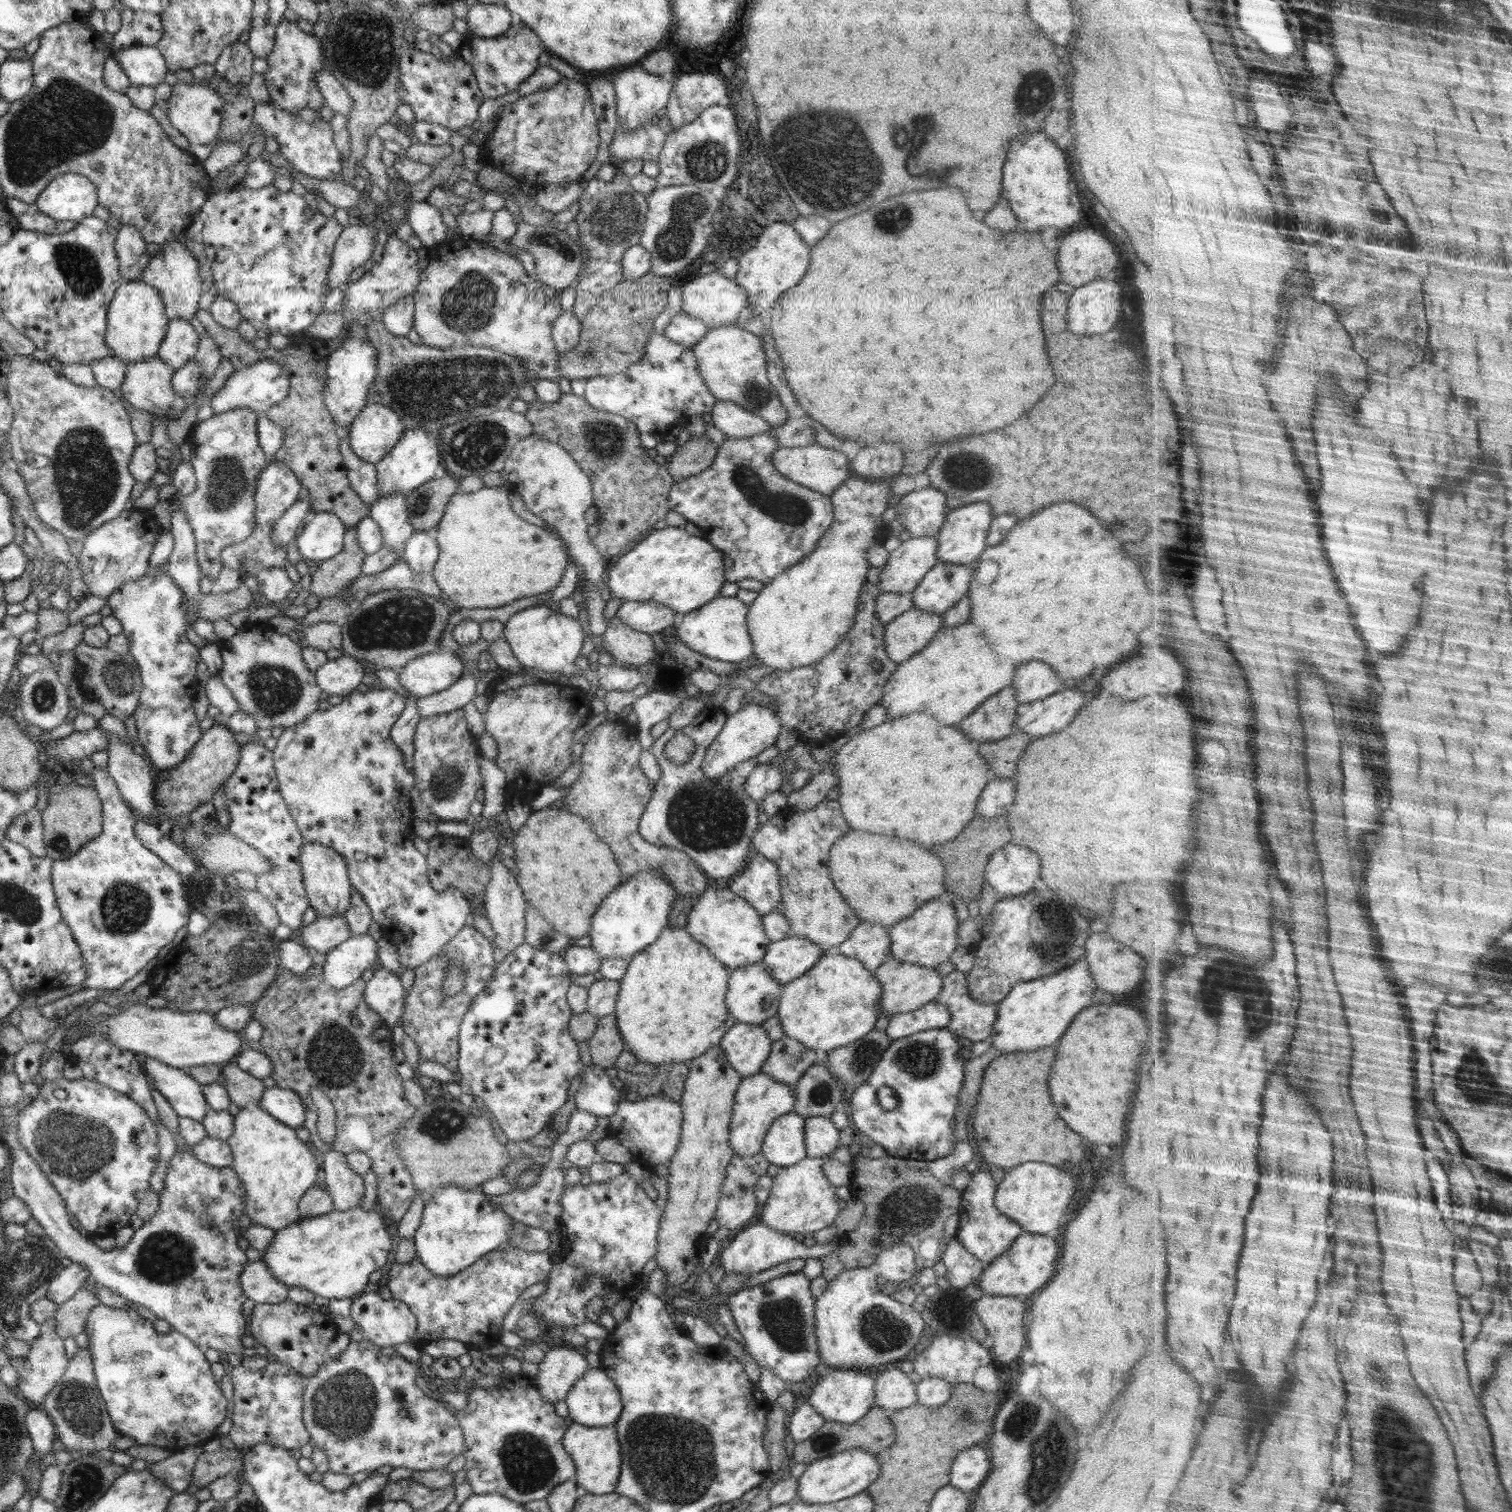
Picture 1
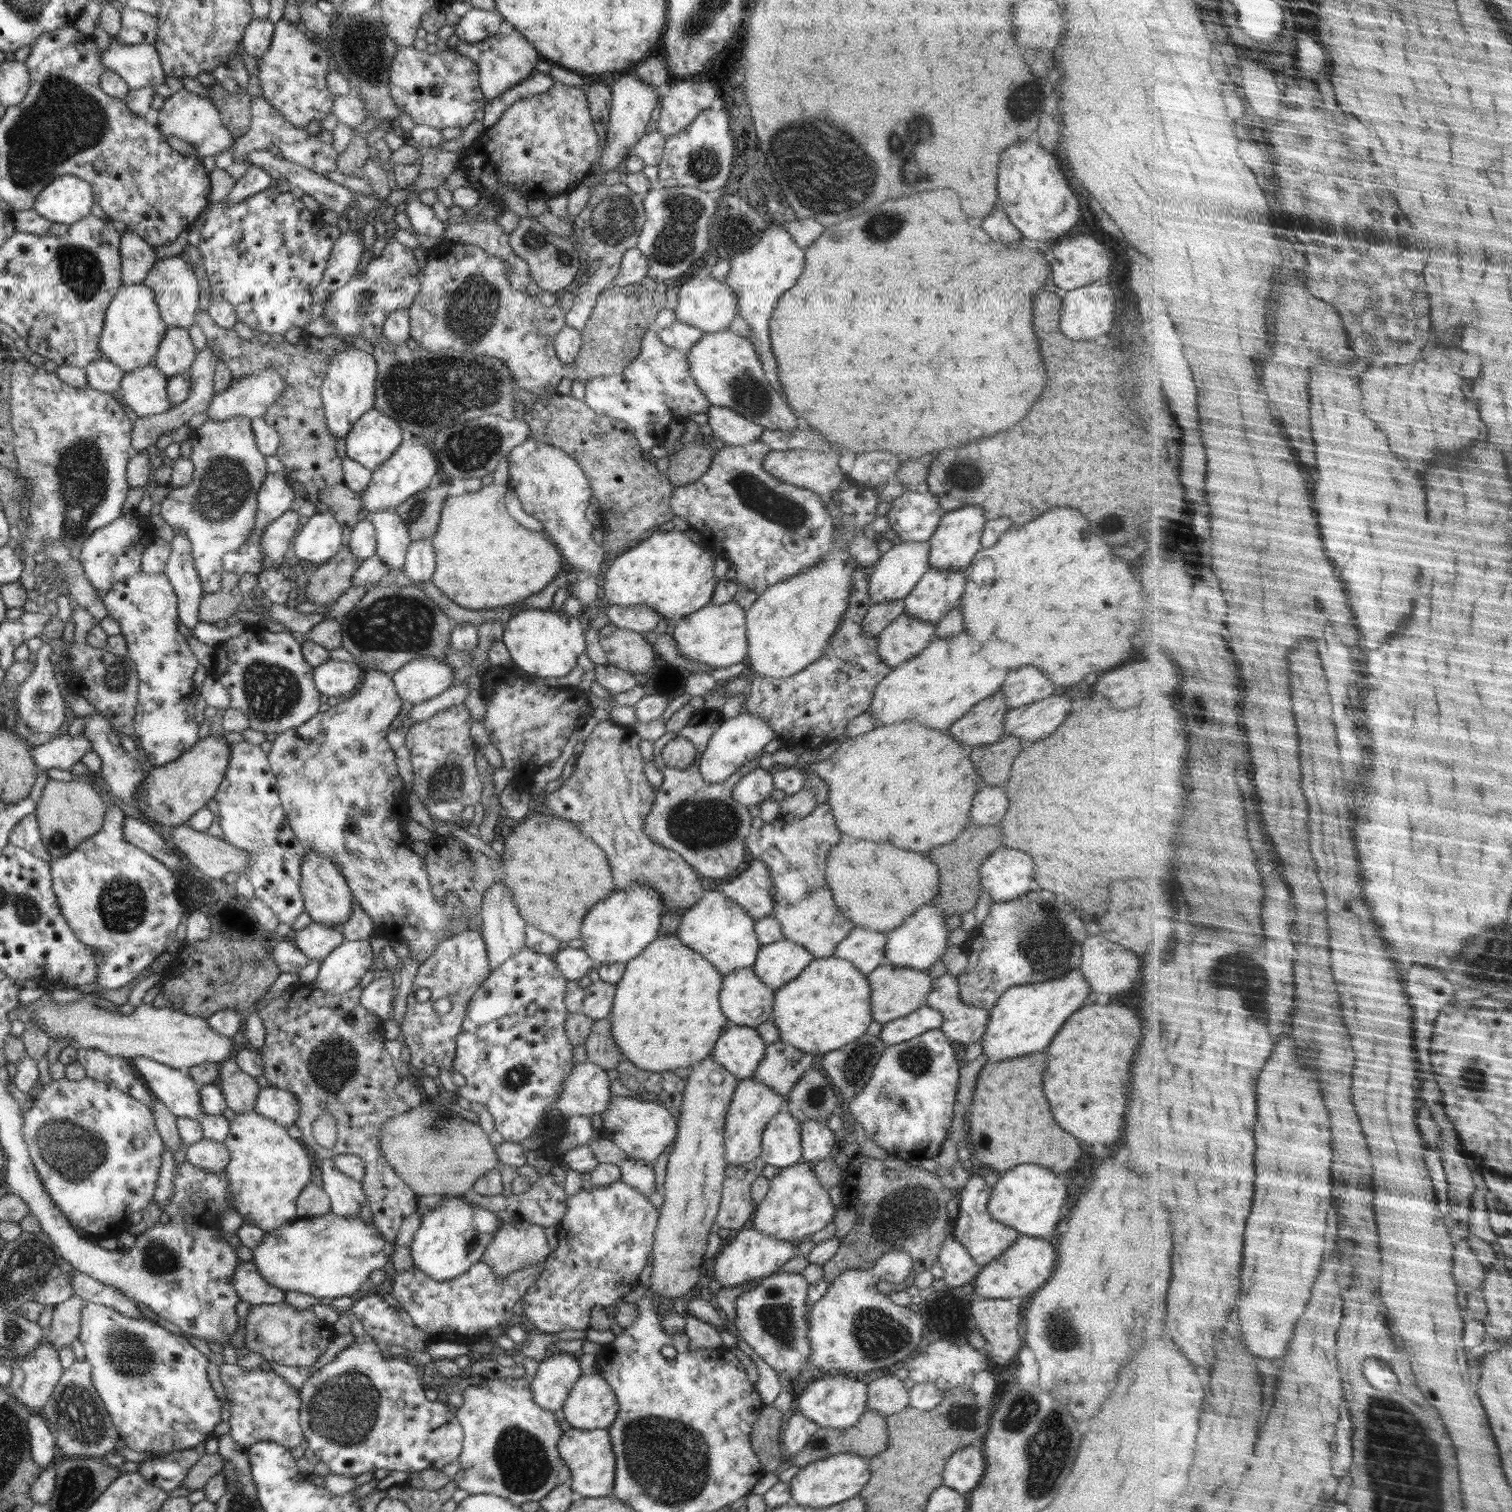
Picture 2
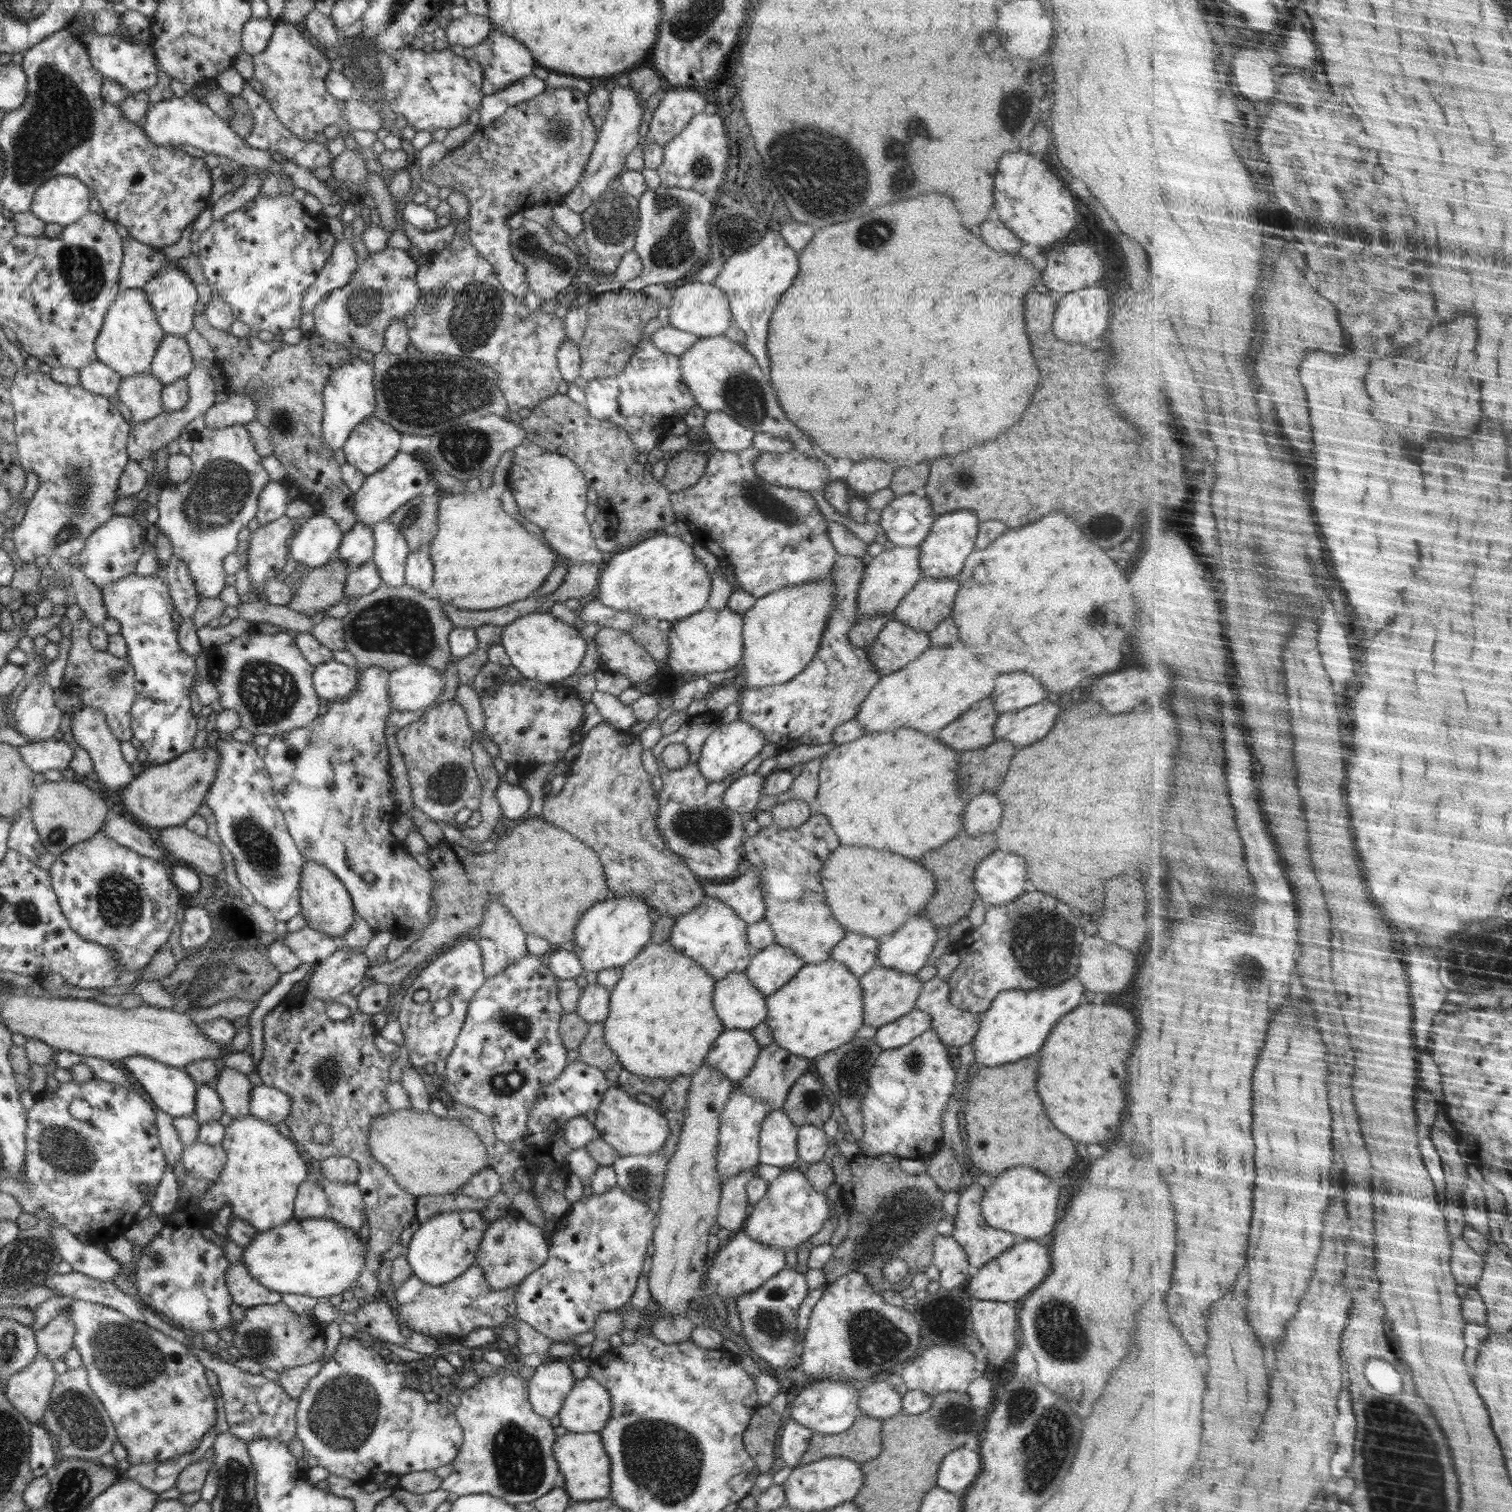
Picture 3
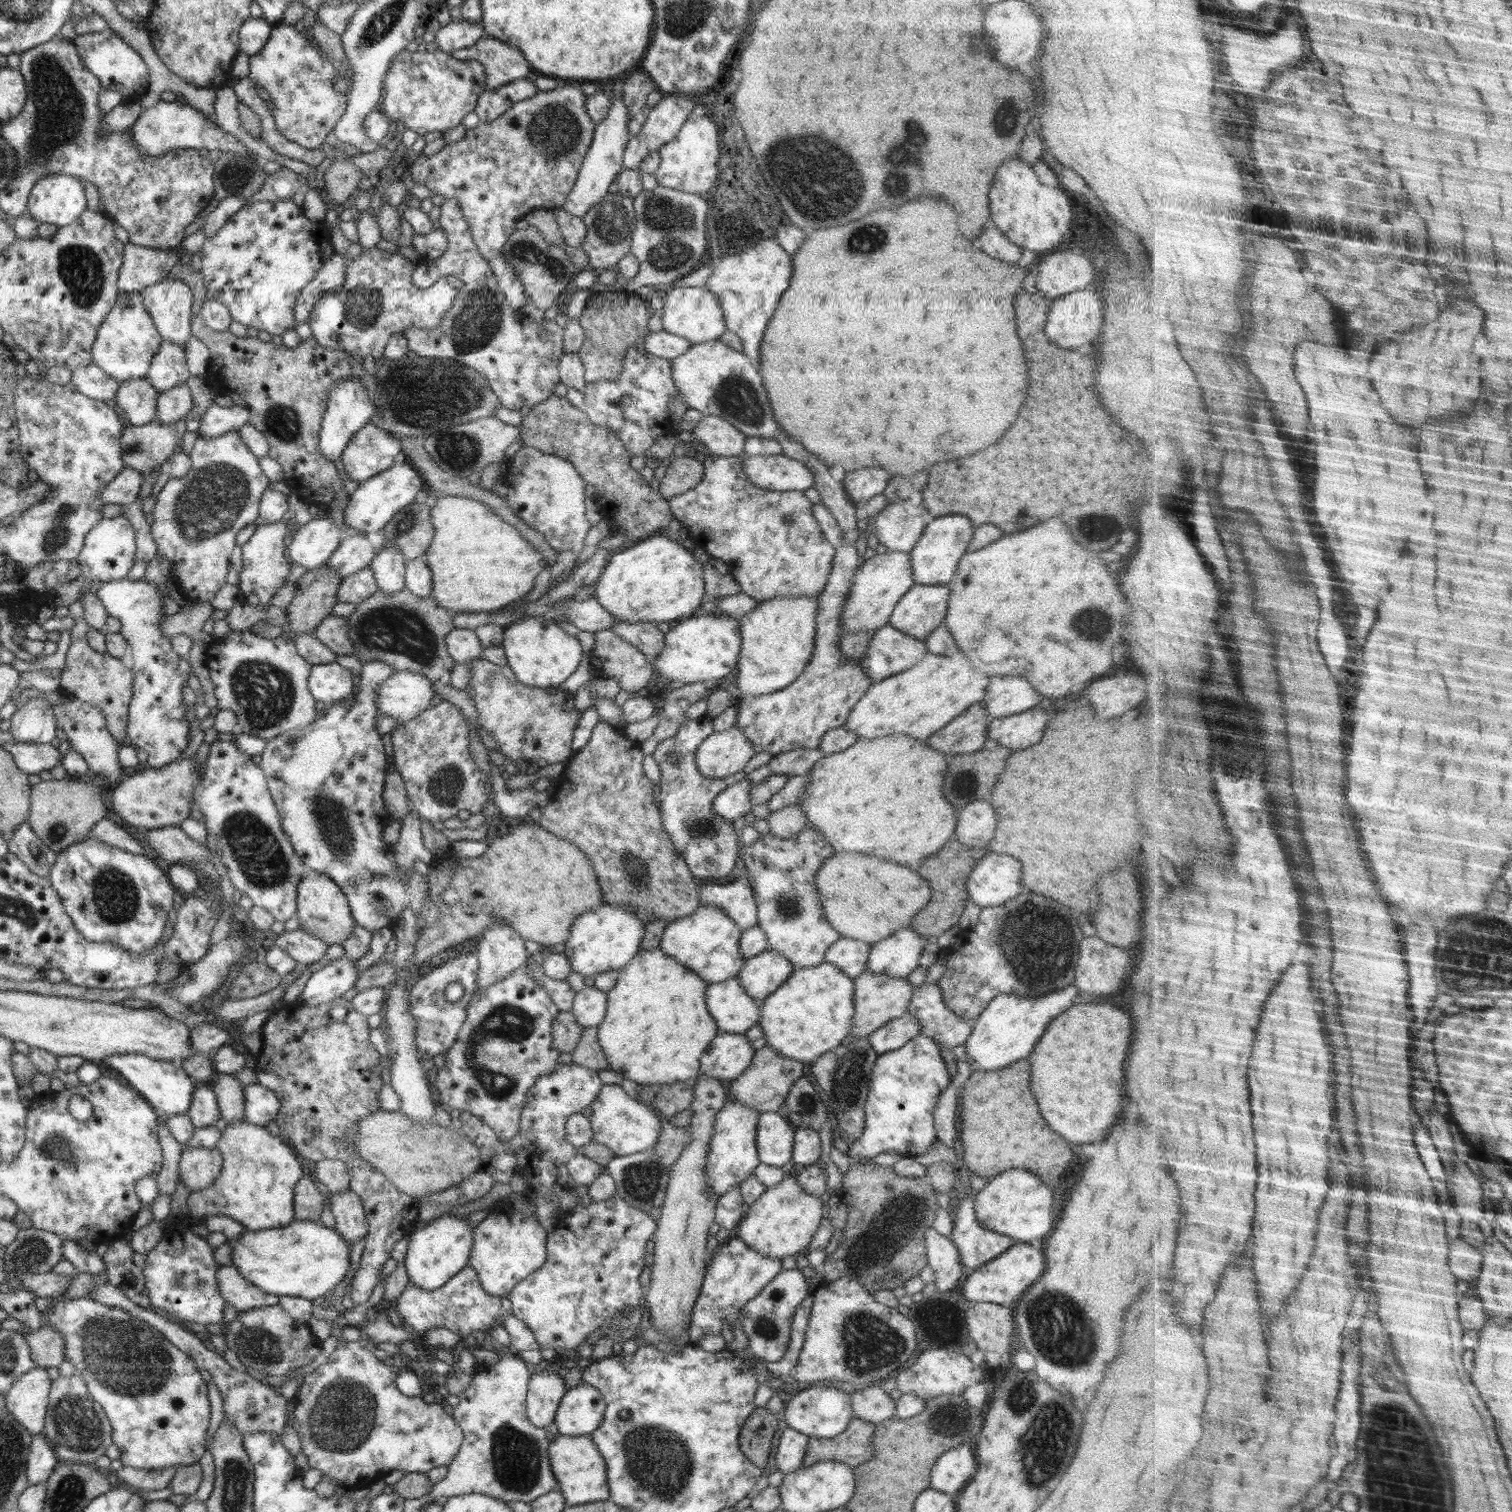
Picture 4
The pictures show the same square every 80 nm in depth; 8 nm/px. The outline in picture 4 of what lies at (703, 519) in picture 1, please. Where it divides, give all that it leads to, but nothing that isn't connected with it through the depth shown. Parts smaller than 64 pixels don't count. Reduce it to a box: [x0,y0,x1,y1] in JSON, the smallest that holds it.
[669,452,835,602]

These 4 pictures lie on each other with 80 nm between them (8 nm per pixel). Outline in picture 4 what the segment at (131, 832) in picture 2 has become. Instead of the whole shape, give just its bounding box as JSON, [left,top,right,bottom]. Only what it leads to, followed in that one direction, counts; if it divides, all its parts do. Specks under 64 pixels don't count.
[89,814,147,856]

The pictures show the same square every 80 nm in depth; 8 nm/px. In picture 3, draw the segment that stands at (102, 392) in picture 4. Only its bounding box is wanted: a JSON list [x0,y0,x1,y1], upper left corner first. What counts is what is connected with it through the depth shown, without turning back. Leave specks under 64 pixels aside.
[79,360,122,396]

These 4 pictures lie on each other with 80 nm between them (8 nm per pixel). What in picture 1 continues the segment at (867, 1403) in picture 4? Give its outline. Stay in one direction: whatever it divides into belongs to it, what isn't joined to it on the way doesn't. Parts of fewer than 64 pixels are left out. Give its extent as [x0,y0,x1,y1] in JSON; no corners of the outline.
[874,1365,917,1411]

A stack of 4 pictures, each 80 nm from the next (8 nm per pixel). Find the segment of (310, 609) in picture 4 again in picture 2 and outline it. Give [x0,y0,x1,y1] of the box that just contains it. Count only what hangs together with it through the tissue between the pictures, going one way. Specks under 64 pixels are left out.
[306,538,361,605]

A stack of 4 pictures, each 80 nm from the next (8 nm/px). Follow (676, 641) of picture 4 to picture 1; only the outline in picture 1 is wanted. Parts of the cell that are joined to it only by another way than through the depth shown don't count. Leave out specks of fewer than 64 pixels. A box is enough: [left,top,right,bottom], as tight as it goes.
[676,595,753,662]

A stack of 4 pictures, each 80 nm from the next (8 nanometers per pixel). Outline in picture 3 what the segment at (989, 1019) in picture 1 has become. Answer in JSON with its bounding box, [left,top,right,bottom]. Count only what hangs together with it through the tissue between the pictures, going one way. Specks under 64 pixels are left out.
[915,977,980,1047]

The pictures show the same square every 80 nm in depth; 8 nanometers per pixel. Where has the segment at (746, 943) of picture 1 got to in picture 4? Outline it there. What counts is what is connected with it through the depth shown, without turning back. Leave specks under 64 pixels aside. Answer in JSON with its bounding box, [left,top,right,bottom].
[659,904,745,983]

